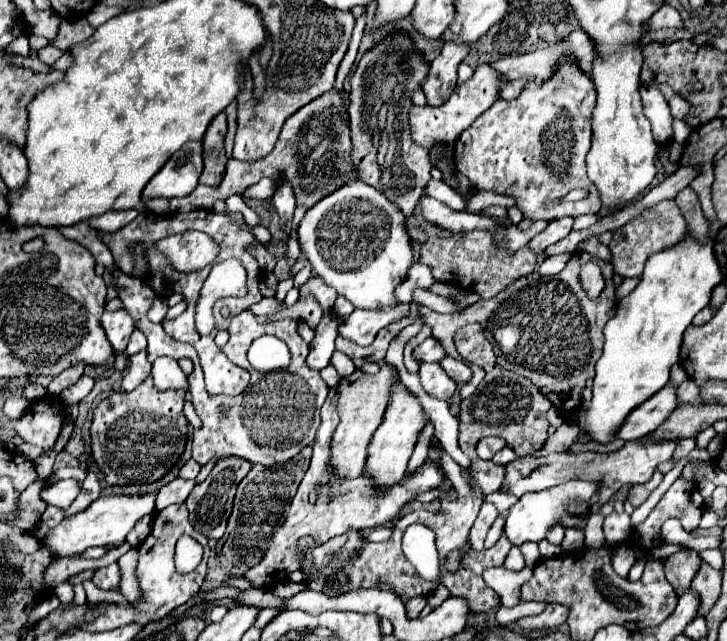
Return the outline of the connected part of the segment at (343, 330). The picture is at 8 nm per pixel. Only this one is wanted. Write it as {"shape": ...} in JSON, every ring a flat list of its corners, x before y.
{"shape":[[409,303,385,307,385,309,355,309,351,315,341,317,339,335,359,345,371,345,375,335,393,321,409,315]]}

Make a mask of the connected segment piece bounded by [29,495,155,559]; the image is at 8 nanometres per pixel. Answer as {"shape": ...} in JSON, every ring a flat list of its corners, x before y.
{"shape":[[109,495,109,497,99,497,93,501,83,513,77,513,73,517,65,517,61,525,57,527,47,527,43,521,37,521,31,529,29,535,33,535,43,547,49,549,51,557,73,557,81,555,89,547,113,547,117,543,123,543,127,533,135,527,135,523,143,515,151,515,155,511,155,495]]}

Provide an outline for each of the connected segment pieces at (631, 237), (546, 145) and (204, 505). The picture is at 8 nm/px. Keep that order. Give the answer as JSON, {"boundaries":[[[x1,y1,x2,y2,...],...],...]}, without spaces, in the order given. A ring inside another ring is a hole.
{"boundaries":[[[673,199,661,201,655,207,645,209,635,219,631,219,627,225,613,231,613,241,607,245,611,251,613,271,617,275,621,275,623,279,625,277,641,277,647,257,661,249,667,249,669,245,675,245,675,241,681,241,685,237,685,233,687,233,687,223,685,223,683,215,679,213,679,207]],[[565,57,557,63,555,75,541,83,527,83,517,99,511,101,495,101,477,121,473,121,463,133,461,141,453,145,453,161,455,169,469,177,471,185,479,191,495,191,501,195,511,195,517,199,517,207,523,211,525,219,537,221,553,221,561,217,579,217,585,213,599,213,601,199,597,187,589,181,585,171,585,155,591,145,591,111,595,105,597,93,593,89,593,81,585,75,573,57],[583,187,589,191,589,197,579,203,565,203,563,197]],[[239,457,219,459,217,465,211,469,209,477,201,485,193,487,191,495,185,501,187,507,189,507,189,521,205,537,219,539,219,537,225,535,227,519,231,515,231,507,233,507,233,499,235,499,235,489,239,485,239,481,249,473,249,469,251,469,251,463,249,461,241,461]]]}

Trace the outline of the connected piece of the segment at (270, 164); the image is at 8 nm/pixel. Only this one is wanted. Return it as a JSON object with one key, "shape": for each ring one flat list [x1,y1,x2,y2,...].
{"shape":[[333,91,307,103,303,109,299,109,285,121,277,145,267,157,259,161,229,159,221,187,211,189,207,185,197,185,193,193,179,199,171,199,171,211,211,209,217,199,227,199,235,193,243,193,249,185,255,185,261,177,271,177,275,183,281,183,281,179,289,179,295,189,297,203,313,207,317,201,321,201,323,197,345,185,345,181,357,179,357,175,353,173,353,165,349,165,351,139,349,139,349,125,343,121,345,97,349,95]]}

